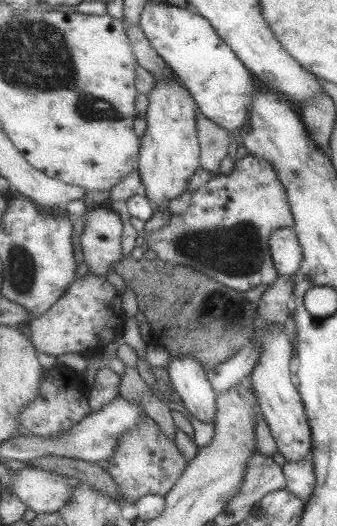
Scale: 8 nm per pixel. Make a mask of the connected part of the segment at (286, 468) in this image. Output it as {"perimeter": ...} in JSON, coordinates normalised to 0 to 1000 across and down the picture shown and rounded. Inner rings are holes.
{"perimeter":[[[917,861],[896,876],[852,876],[837,888],[852,911],[855,935],[878,941],[908,958],[938,922],[926,863]]]}

